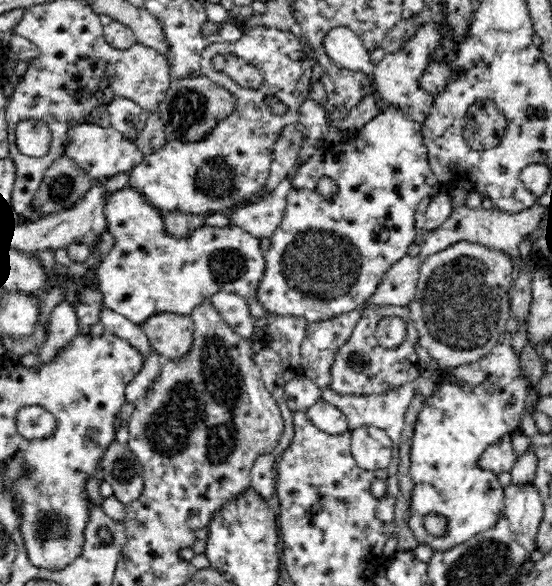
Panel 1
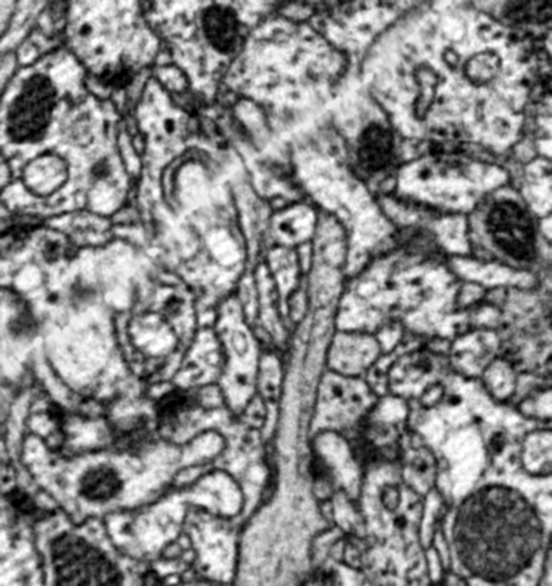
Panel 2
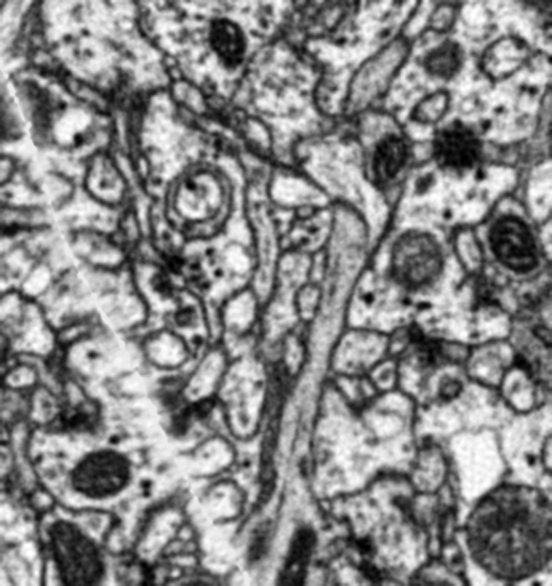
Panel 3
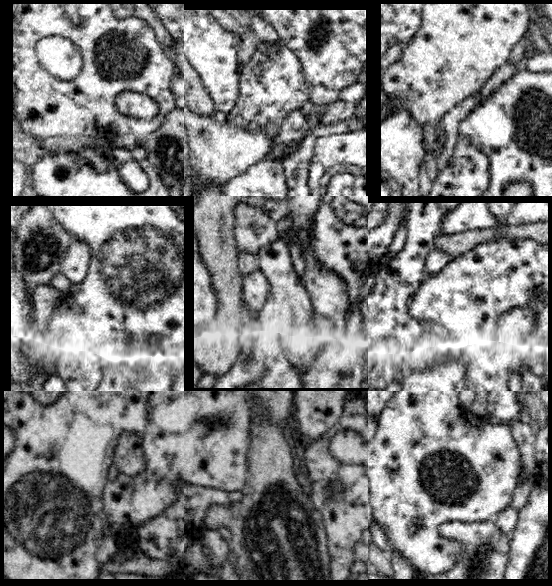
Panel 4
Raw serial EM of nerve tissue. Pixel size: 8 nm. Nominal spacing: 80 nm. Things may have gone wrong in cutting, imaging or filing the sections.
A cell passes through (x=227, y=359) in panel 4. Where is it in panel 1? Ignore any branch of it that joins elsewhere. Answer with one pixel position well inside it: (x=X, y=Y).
(x=172, y=335)

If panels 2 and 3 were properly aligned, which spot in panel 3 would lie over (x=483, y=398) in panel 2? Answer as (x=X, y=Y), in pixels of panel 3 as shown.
(x=499, y=400)

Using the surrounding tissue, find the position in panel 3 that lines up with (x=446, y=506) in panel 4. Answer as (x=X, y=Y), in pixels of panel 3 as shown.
(x=105, y=499)

